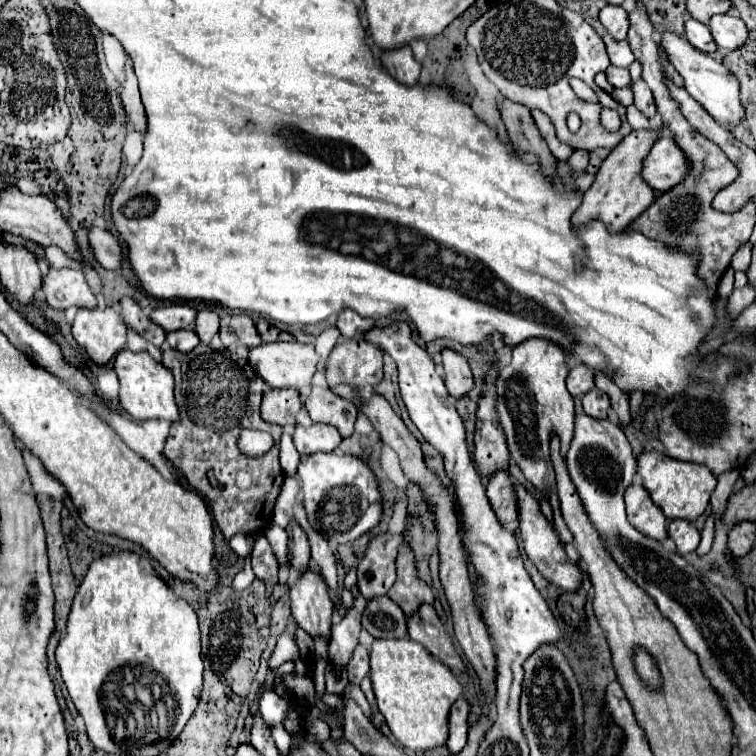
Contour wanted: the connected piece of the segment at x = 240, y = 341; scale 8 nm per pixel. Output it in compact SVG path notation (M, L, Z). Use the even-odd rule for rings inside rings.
M242 313L234 315L226 327L222 325L220 337L224 341L224 347L230 347L234 343L236 345L246 345L246 347L256 347L256 345L262 343L252 317L242 315Z

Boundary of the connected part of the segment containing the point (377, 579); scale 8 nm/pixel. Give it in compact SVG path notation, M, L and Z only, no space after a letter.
M380 533L368 543L366 557L358 565L358 587L364 587L364 591L360 591L364 599L386 595L396 581L394 561L402 541L402 535Z

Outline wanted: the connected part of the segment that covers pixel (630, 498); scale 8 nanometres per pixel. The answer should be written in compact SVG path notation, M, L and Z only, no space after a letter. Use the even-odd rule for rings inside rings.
M628 487L624 493L628 521L642 533L650 535L650 539L664 541L666 533L666 517L664 513L652 503L648 491L644 487Z

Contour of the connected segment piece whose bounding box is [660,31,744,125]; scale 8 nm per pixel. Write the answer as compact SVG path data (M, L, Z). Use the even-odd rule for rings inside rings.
M664 33L662 43L660 43L666 53L670 63L676 67L676 71L684 77L684 87L686 91L708 111L708 115L720 123L720 125L740 125L744 119L744 107L740 103L740 83L736 75L728 71L720 61L708 57L706 53L694 49L684 37L676 33Z

